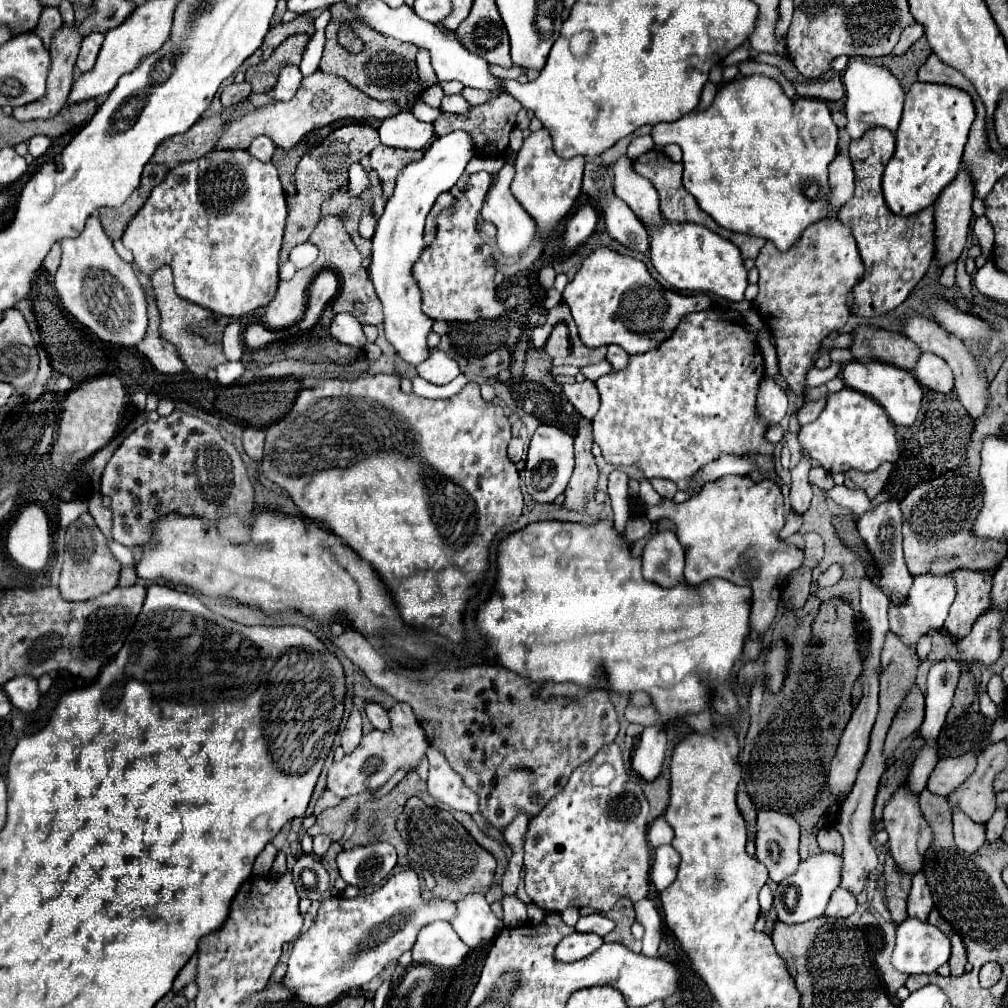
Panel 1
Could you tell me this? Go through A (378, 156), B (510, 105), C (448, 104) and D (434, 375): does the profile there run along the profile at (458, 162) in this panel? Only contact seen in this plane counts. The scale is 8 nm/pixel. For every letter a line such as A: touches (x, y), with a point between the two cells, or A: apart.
A: touches (402, 171)
B: touches (464, 132)
C: apart
D: touches (423, 360)

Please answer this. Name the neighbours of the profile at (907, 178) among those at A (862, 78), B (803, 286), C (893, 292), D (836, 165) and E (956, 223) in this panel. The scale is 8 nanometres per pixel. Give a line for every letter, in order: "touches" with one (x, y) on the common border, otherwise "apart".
A: touches (901, 111)
B: apart
C: touches (886, 201)
D: apart
E: touches (946, 185)

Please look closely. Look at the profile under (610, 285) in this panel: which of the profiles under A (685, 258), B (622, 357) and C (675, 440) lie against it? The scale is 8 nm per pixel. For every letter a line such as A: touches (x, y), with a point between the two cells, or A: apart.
A: touches (674, 289)
B: touches (620, 347)
C: touches (673, 332)

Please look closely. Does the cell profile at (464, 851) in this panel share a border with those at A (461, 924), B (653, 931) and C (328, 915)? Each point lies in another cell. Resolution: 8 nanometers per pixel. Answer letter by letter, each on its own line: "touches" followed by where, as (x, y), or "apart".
A: touches (470, 893)
B: apart
C: touches (435, 898)

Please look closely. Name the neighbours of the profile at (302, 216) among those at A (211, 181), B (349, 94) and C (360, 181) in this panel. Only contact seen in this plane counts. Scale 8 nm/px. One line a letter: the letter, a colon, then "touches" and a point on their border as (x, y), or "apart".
A: touches (284, 230)
B: touches (361, 121)
C: touches (347, 171)

